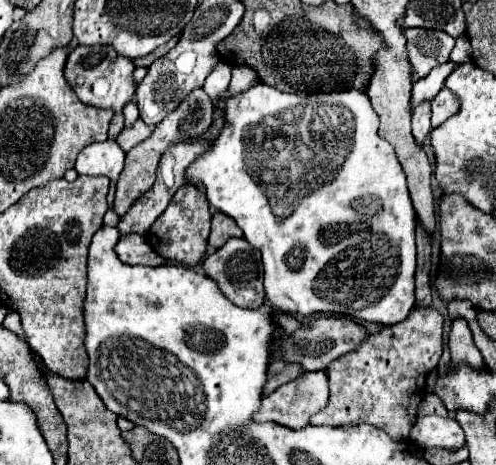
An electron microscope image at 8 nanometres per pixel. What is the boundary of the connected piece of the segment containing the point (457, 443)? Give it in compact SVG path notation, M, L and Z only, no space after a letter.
M425 415L419 417L411 429L411 441L423 449L431 447L453 447L461 449L465 445L465 433L453 417Z

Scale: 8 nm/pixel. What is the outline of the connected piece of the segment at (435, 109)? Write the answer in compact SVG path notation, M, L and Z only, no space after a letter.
M443 91L437 93L437 97L431 101L431 123L433 127L441 125L443 121L447 121L451 115L455 115L459 109L459 103L455 99L455 95L451 91Z

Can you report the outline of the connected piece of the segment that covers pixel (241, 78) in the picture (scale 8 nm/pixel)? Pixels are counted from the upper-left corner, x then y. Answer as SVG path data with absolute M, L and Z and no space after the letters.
M245 65L233 67L233 79L231 79L231 91L233 93L245 91L255 83L259 83L259 79L257 79L257 73L251 67L245 67Z

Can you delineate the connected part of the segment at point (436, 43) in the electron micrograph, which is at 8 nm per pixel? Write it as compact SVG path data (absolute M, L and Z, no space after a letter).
M405 29L405 39L409 63L417 77L425 77L433 67L449 61L449 53L455 45L451 35L433 29Z

